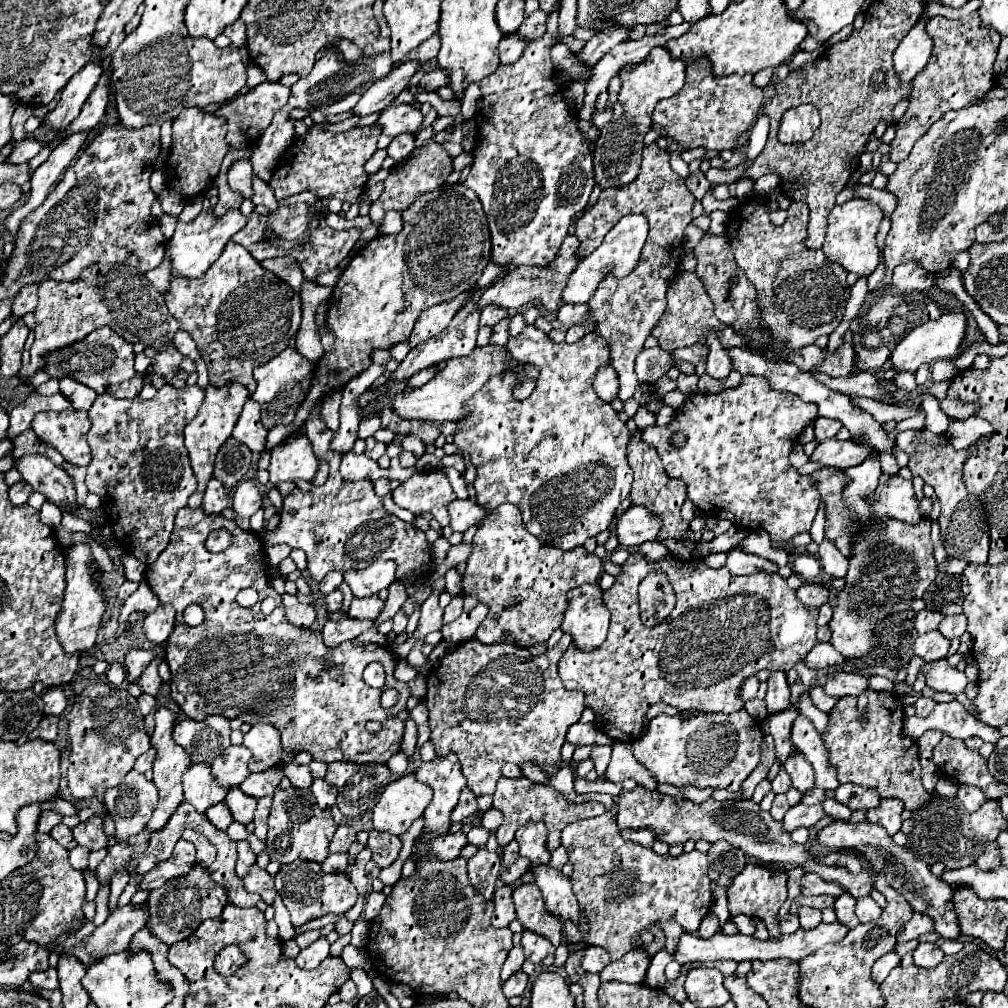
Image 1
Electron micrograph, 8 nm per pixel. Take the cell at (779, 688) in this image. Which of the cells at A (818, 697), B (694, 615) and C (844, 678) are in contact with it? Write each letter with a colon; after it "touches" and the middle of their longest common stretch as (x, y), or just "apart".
A: apart
B: touches (779, 668)
C: apart

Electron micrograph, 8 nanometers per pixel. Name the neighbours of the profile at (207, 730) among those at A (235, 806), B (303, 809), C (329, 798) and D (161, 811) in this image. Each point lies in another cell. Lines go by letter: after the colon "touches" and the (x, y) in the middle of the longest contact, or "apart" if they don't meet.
A: apart
B: apart
C: apart
D: touches (178, 743)

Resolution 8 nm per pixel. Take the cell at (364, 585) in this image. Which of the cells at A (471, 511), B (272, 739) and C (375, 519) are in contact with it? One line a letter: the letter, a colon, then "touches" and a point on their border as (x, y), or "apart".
A: apart
B: apart
C: touches (373, 562)

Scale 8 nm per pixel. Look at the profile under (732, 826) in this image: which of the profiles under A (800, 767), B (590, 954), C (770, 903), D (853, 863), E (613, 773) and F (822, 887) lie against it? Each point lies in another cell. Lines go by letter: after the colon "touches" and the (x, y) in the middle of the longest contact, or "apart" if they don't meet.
A: apart
B: apart
C: touches (771, 865)
D: touches (841, 867)
E: touches (647, 788)
F: touches (828, 879)

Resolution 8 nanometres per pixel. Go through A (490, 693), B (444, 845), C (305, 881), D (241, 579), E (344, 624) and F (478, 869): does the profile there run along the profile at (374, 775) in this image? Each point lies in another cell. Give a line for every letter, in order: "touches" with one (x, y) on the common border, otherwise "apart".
A: apart
B: apart
C: apart
D: touches (356, 762)
E: apart
F: apart

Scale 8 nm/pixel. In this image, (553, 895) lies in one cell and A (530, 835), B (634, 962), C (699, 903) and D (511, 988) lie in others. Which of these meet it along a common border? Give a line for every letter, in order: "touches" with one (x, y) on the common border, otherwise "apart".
A: touches (539, 863)
B: apart
C: touches (577, 901)
D: apart

